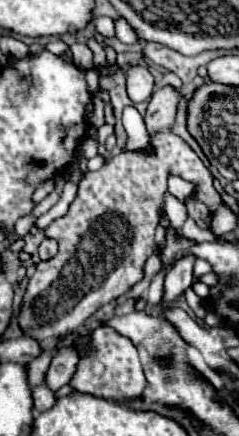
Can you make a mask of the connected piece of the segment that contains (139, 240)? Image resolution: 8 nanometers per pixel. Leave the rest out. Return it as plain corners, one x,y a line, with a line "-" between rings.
161,131
151,137
151,143
155,149
153,155
119,153
105,161
99,171
87,173
69,211
45,229
47,237
59,241
59,253
53,259
37,263
19,315
23,333
37,339
43,347
43,355
27,363
29,385
45,385
53,347
59,337
77,331
97,309
115,301
143,279
143,265
155,251
157,207
163,207
169,173
199,183
195,197
207,203
211,211
223,203
213,187
209,169
181,137

